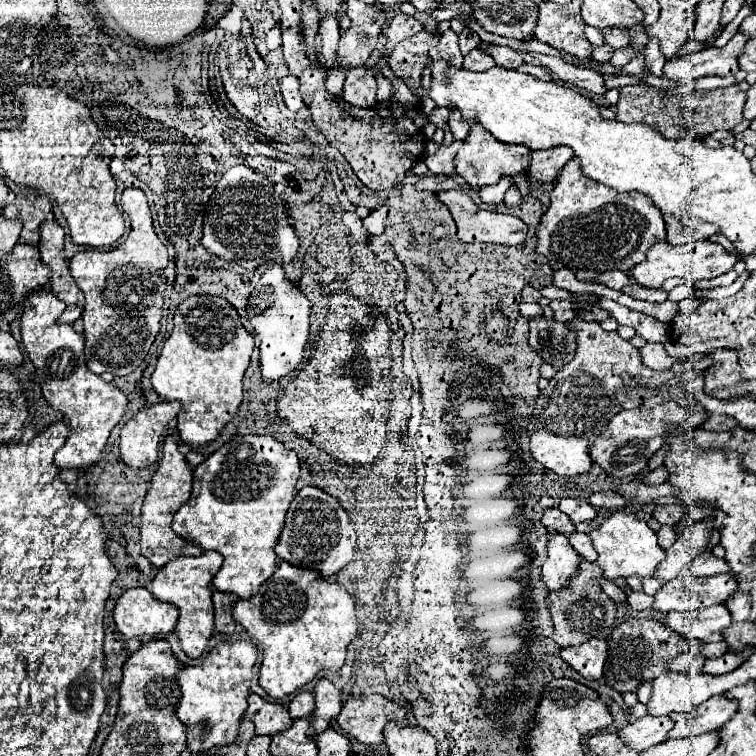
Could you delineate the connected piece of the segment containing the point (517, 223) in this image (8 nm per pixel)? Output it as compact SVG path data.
M440 191L436 195L452 213L456 225L458 225L458 237L464 243L500 243L500 245L520 245L526 239L526 223L514 215L498 213L492 209L478 207L468 193L462 191Z

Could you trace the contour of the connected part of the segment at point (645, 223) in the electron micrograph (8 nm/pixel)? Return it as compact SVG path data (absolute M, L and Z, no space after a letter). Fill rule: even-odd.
M572 157L556 179L550 193L548 211L536 231L536 251L550 263L562 263L568 269L580 271L628 271L644 261L650 245L666 239L664 219L660 209L640 193L616 193L600 185L580 171L580 159Z

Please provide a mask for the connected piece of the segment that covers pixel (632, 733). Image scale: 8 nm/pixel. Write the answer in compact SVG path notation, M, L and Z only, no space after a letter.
M646 715L642 719L630 721L626 727L618 731L618 737L628 745L630 749L644 751L652 745L658 745L668 739L668 731L672 729L670 717L652 717Z

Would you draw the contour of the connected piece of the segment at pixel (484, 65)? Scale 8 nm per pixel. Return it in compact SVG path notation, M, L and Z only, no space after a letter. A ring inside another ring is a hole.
M472 49L466 57L464 57L464 63L462 67L464 69L472 69L472 71L488 71L490 67L494 67L494 59L486 53L482 53L480 49Z

